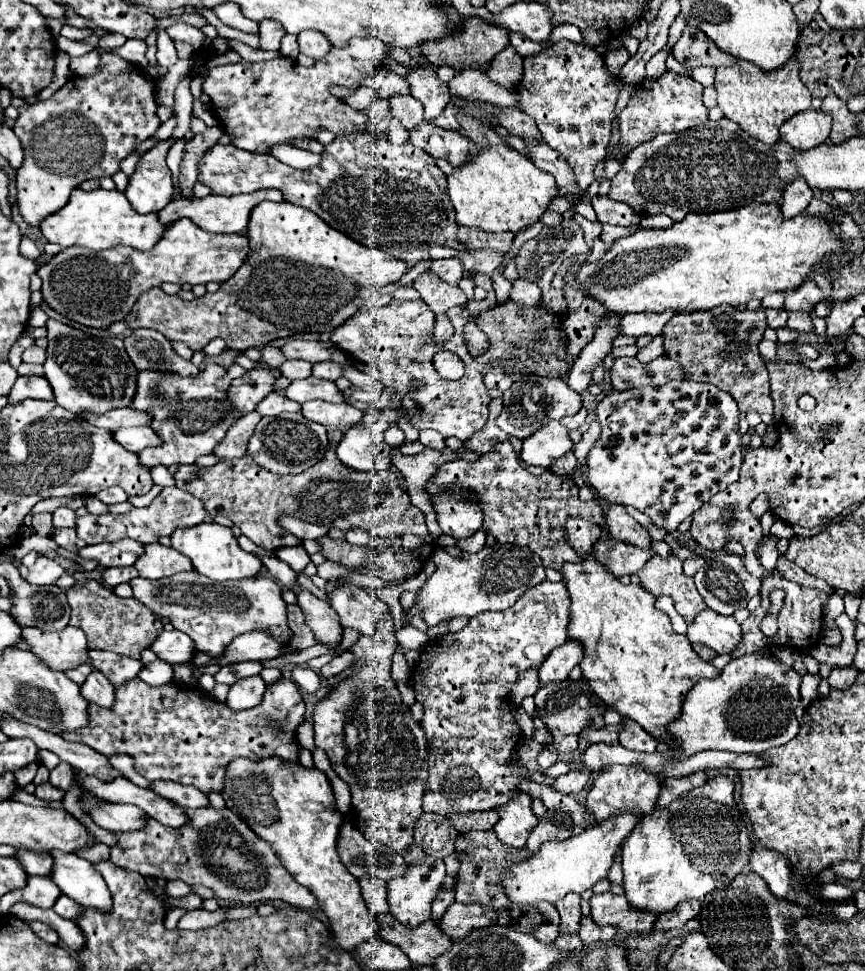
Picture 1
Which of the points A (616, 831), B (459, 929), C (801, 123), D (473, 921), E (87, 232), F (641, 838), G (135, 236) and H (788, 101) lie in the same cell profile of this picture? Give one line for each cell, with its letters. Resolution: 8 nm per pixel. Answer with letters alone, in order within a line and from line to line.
A
B D
C
E G
F
H

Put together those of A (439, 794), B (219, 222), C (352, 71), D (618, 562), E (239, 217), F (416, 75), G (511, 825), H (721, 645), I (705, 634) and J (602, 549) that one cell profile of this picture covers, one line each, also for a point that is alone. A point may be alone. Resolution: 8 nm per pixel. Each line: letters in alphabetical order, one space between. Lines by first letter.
A
B E
C
D J
F
G
H I

